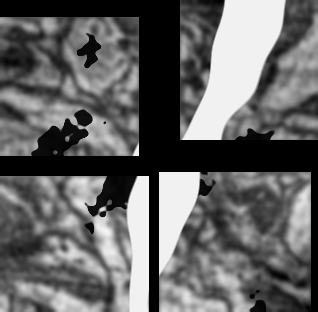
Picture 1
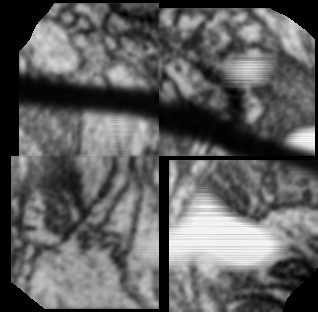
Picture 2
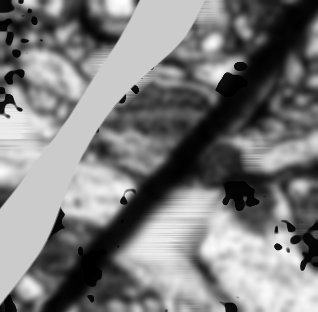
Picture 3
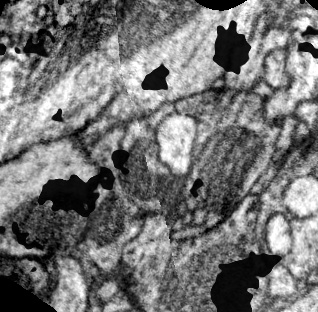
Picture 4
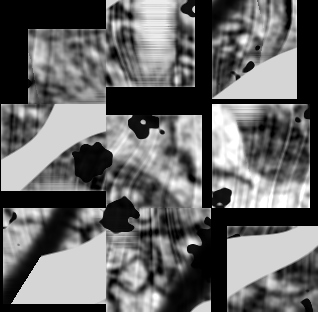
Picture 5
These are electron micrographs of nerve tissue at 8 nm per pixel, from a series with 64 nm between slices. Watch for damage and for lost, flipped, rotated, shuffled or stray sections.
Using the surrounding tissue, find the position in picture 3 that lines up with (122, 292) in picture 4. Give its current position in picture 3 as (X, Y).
(264, 121)

